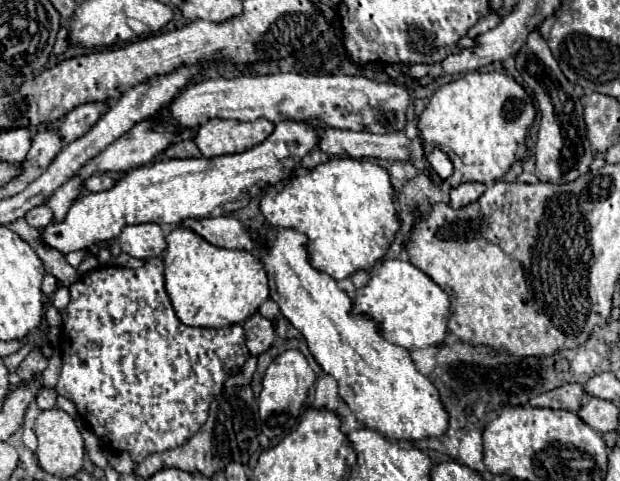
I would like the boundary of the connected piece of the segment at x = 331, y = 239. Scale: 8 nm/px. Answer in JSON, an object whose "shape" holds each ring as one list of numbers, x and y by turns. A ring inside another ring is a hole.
{"shape":[[332,158,314,170,298,170,290,178,270,186,270,190,260,200,260,210,266,216,270,226,292,228,308,236,308,254,310,264,332,276,334,280,344,280,358,270,372,272,374,264,384,258,386,250,394,242,396,232,400,230,400,218,394,206,394,188,390,184,390,174,386,168,372,164,368,160,356,158]]}

